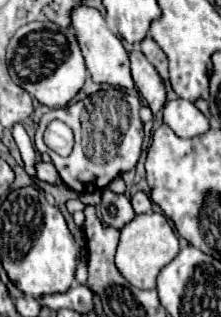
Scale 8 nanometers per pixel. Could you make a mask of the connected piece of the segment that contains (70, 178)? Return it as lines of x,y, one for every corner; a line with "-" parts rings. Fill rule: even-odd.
108,88
98,94
92,94
88,100
90,100
90,104
86,100
80,100
80,102
68,104
64,108
50,110
48,114
42,116
40,126
36,130
36,148
40,152
48,152
52,156
52,162
54,162
62,182
76,192
90,192
92,188
104,188
122,172
132,170
140,158
142,138
144,138
142,122
138,116
142,102
136,94
126,94
120,88
-
56,118
66,122
76,136
74,150
66,158
58,156
50,148
46,148
42,142
44,130

